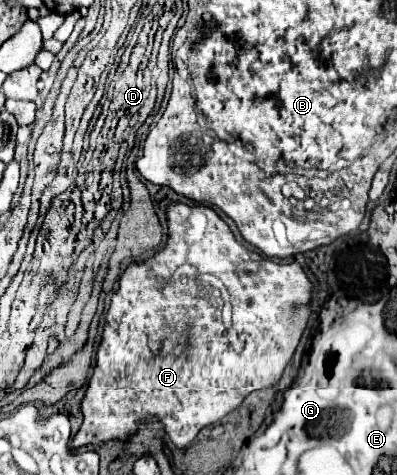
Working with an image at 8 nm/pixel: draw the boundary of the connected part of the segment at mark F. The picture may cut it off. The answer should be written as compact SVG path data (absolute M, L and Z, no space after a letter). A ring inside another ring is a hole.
M168 206L168 242L164 250L142 264L132 264L126 272L120 276L120 288L112 296L96 366L82 400L84 424L72 448L112 438L126 440L134 434L136 422L150 416L158 416L170 440L178 448L186 448L204 426L236 410L250 392L280 380L308 322L312 284L300 264L278 264L244 248L212 208ZM226 308L234 318L234 326L222 326L222 310ZM166 338L172 344L170 354L162 354Z

